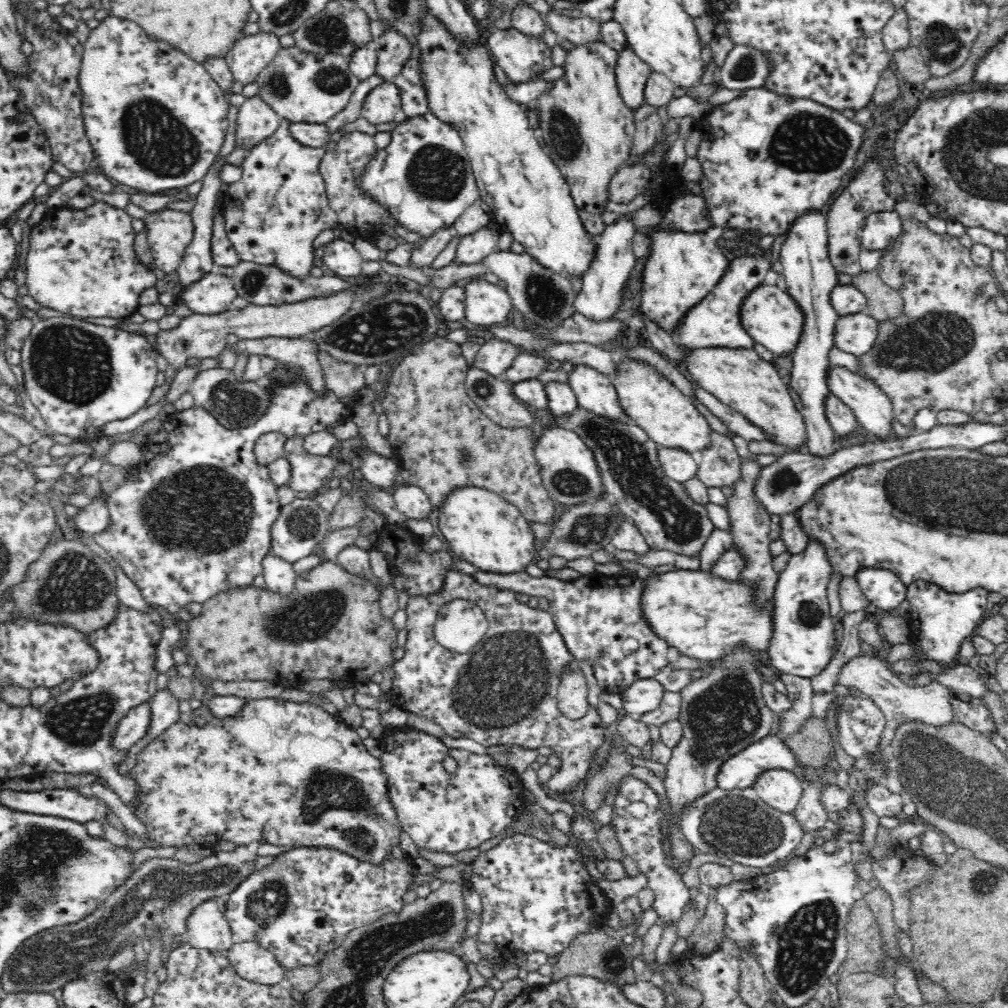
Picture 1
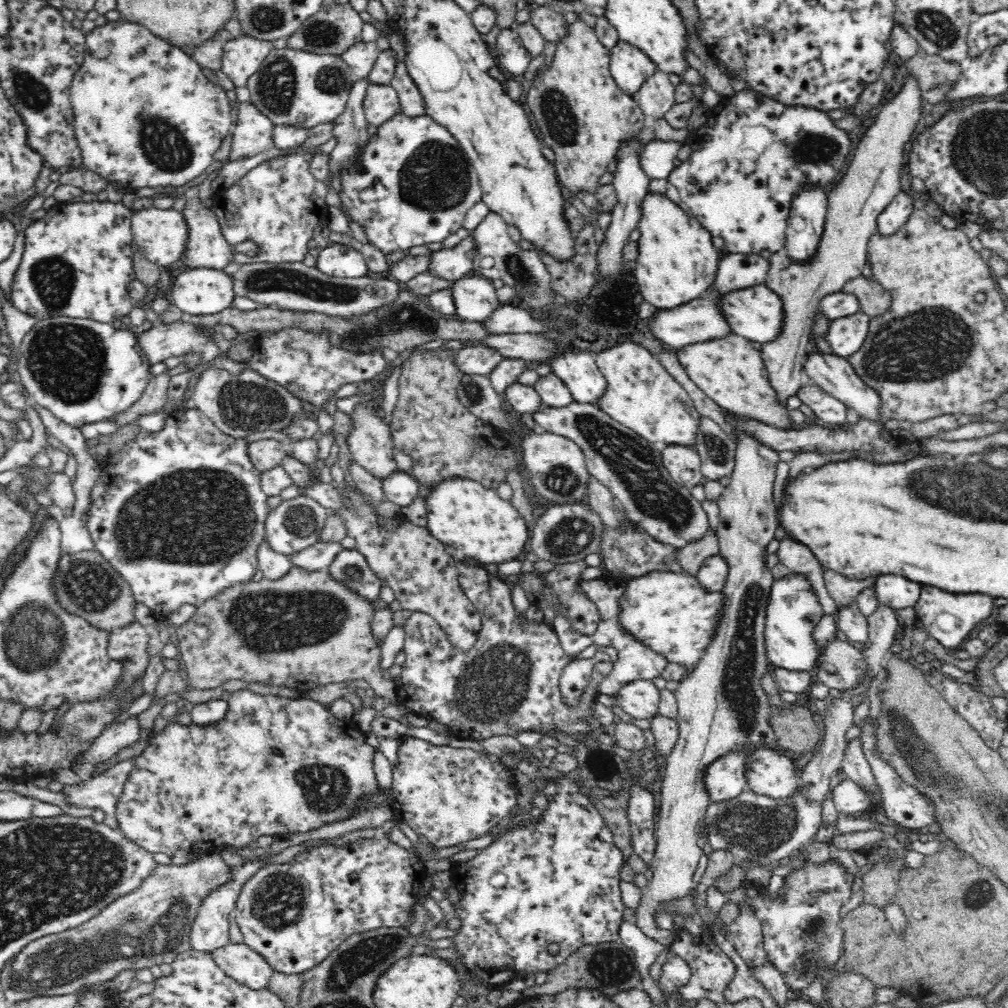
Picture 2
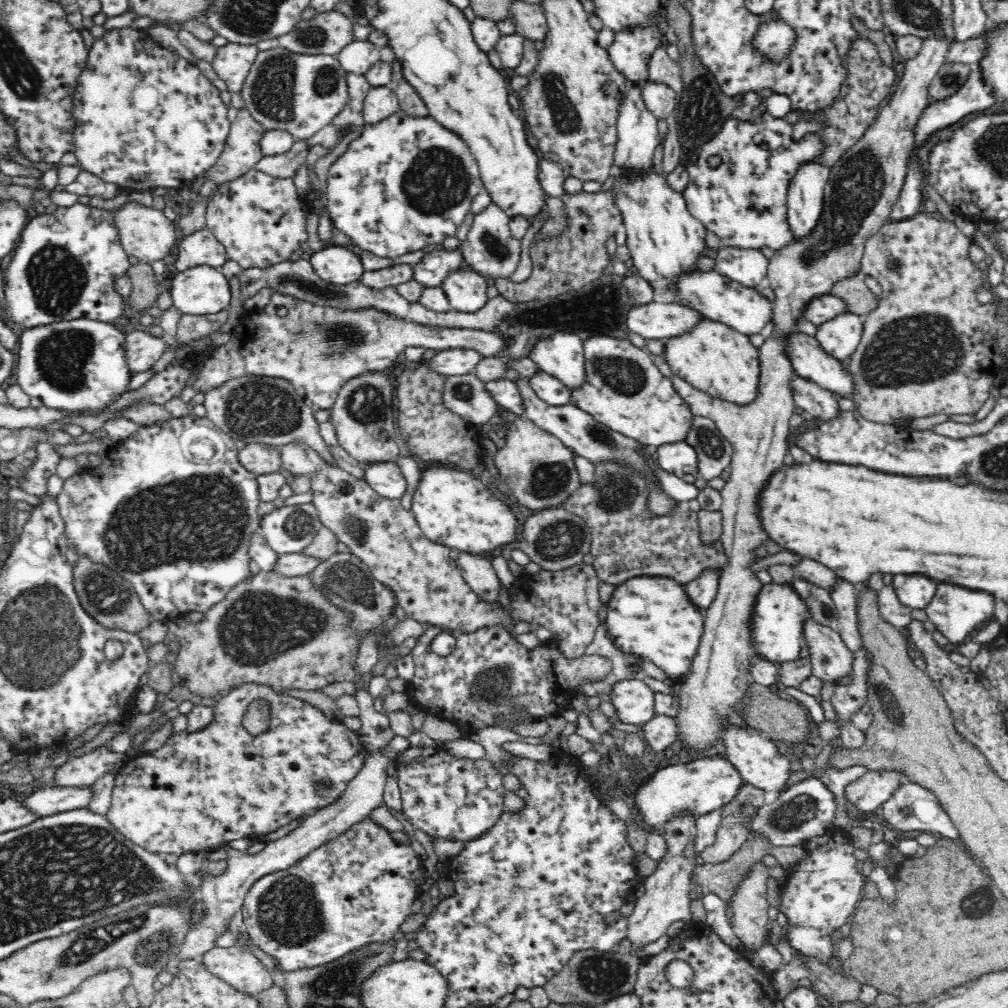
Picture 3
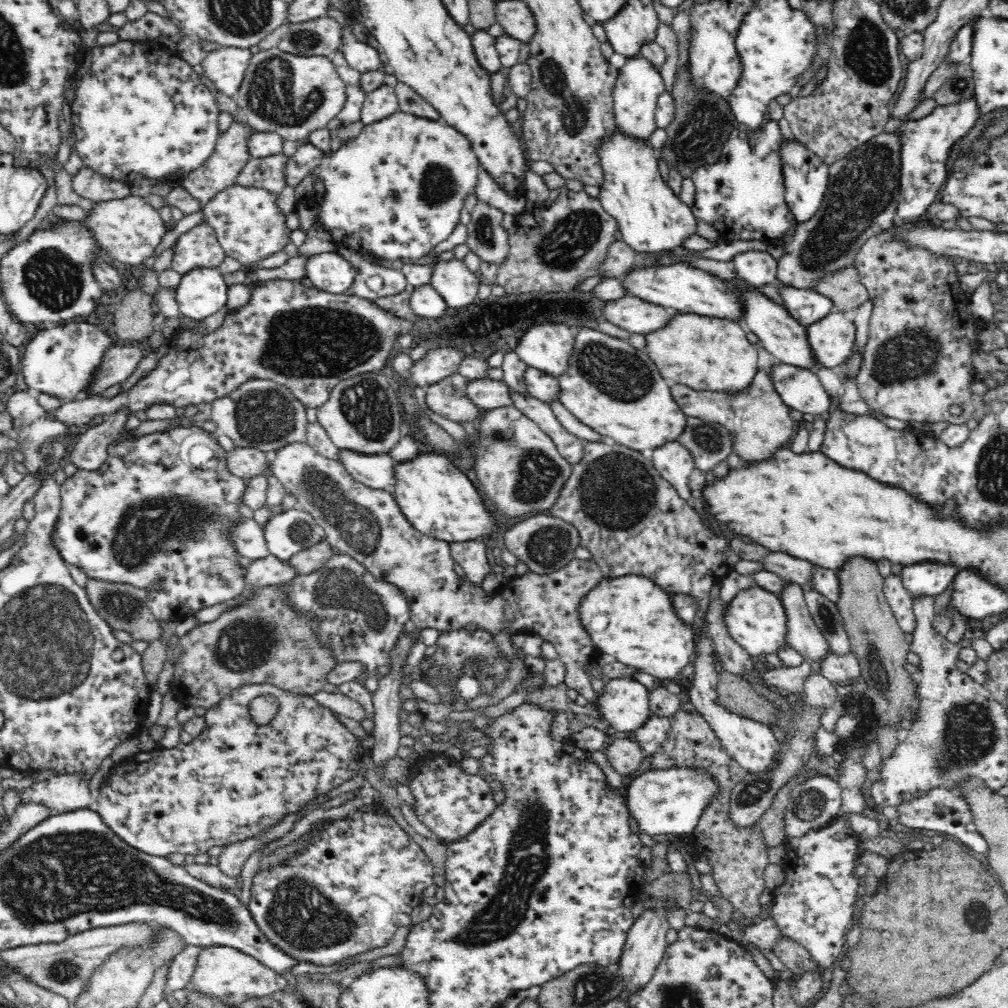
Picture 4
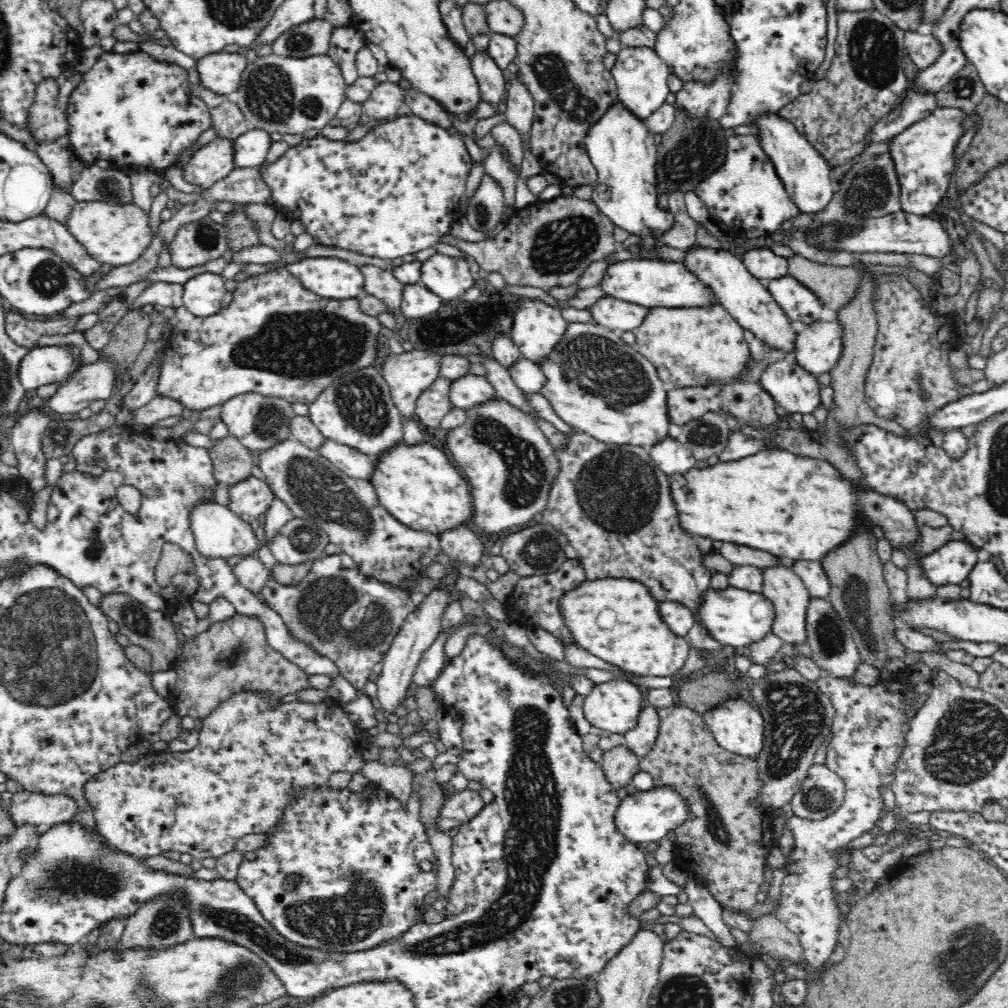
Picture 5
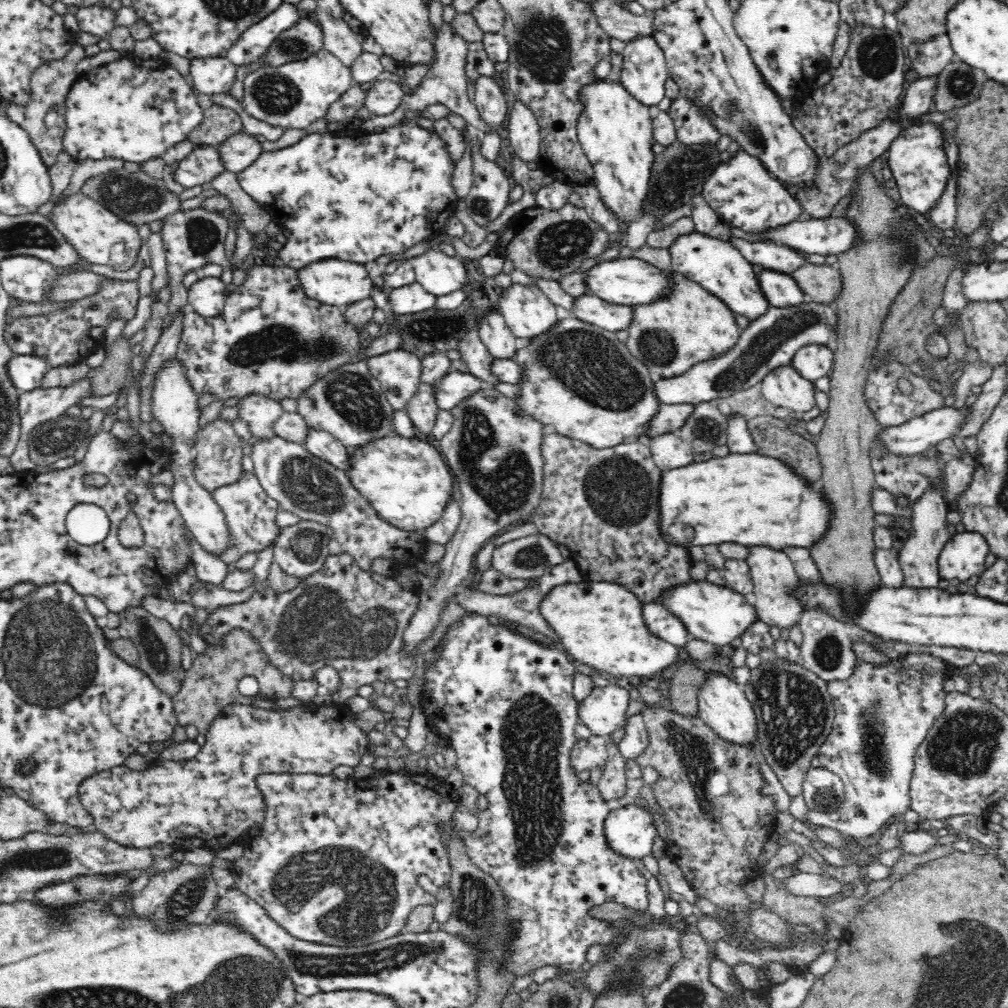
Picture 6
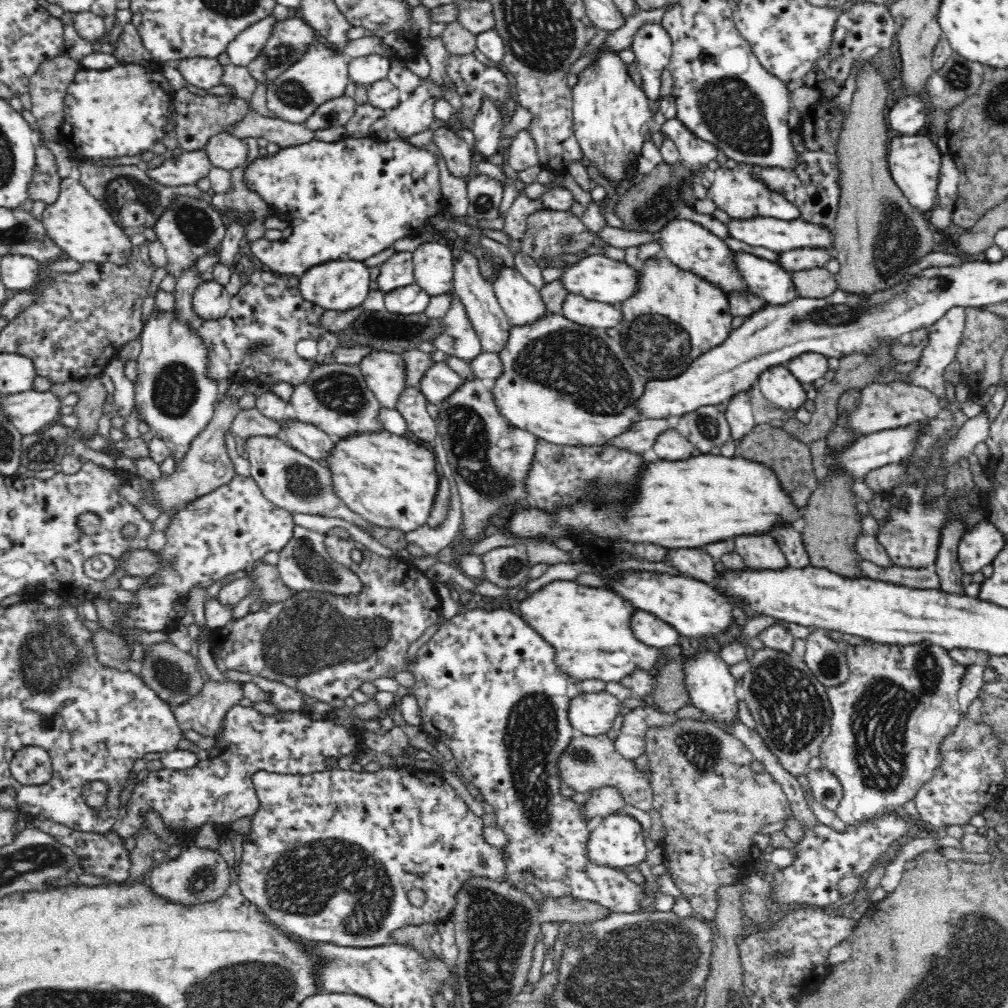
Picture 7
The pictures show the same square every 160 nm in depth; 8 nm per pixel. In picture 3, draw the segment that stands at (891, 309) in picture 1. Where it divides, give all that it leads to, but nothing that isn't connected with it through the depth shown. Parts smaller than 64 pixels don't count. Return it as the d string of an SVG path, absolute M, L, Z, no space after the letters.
M862 276L844 278L844 280L834 285L832 295L842 298L849 307L848 313L867 315L877 310L882 303L883 298L876 296L866 283Z

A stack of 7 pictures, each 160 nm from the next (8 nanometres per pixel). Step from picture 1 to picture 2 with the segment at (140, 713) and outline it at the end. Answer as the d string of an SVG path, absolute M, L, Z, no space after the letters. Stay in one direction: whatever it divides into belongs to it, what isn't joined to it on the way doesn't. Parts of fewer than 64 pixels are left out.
M136 714L126 718L124 722L114 722L114 724L106 727L102 734L94 740L94 744L86 750L82 760L76 764L74 772L83 781L86 781L94 775L93 768L96 764L110 760L122 748L128 748L134 742L141 740L140 732L142 732L142 727L140 727Z

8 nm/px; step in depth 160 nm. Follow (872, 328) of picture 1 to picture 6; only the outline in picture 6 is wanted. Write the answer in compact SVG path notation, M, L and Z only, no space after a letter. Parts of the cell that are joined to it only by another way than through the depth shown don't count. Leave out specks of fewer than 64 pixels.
M822 343L805 344L796 351L791 365L806 379L814 382L828 376L833 369L834 351Z

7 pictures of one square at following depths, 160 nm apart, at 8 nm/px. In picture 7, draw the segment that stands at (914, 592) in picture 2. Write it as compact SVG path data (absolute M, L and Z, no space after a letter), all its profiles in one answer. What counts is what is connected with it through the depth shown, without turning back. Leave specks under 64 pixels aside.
M985 519L968 528L958 543L957 561L965 574L976 574L991 564L1004 548L1001 534Z

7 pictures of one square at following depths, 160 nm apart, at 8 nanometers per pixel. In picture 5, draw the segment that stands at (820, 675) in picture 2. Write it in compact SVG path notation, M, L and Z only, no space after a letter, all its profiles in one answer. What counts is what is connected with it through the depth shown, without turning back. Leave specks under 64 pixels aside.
M774 566L774 568L762 570L762 573L764 573L764 588L761 593L774 603L774 609L776 609L776 618L771 632L782 639L784 644L794 644L794 647L806 644L808 640L806 614L811 601L809 590L792 568Z

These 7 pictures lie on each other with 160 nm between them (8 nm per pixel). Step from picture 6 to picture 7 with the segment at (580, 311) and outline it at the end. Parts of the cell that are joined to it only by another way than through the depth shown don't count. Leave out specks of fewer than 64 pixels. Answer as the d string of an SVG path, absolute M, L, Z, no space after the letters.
M570 293L563 305L563 315L580 325L598 329L614 328L622 324L622 309L612 304L590 300Z

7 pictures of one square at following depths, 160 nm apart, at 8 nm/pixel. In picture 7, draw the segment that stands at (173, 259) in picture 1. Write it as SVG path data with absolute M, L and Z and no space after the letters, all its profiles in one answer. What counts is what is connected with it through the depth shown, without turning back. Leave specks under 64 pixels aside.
M64 178L61 180L61 190L58 201L46 205L43 211L42 222L49 231L51 238L62 247L68 258L73 258L78 263L93 262L104 264L109 262L115 266L128 266L134 245L131 238L112 219L109 210L90 195L79 180Z

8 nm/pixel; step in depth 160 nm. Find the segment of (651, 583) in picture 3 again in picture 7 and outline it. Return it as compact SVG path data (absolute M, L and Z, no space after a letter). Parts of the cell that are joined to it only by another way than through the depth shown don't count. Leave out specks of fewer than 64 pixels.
M556 580L540 590L528 593L517 603L520 616L557 651L557 663L577 681L594 678L604 683L621 682L636 670L655 673L664 662L665 650L649 646L632 629L634 604L616 590L580 586L568 580Z

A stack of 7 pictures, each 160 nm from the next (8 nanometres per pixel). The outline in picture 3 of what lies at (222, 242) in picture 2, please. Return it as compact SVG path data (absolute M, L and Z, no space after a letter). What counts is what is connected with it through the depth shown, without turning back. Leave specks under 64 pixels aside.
M206 227L188 234L186 238L182 238L174 266L178 271L188 270L200 265L220 269L228 260L225 246Z

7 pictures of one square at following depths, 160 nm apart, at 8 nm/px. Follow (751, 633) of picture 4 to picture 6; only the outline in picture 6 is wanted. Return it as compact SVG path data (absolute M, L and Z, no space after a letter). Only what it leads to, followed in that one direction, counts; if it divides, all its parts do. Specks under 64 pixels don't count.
M709 580L676 586L666 590L661 597L666 608L676 613L688 627L690 637L710 642L718 648L728 646L732 640L741 638L754 622L758 622L758 611L751 597L747 597L726 585L718 586Z

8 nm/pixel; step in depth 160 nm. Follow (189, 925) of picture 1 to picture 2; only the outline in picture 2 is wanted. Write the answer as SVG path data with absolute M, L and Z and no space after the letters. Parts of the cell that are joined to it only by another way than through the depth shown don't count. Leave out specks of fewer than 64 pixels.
M264 859L246 860L243 864L232 867L232 873L236 875L232 884L226 884L216 890L212 890L197 910L197 915L191 928L191 948L202 952L213 952L221 946L226 946L230 940L230 922L228 914L234 909L235 900L241 884L246 882L260 867L268 864Z

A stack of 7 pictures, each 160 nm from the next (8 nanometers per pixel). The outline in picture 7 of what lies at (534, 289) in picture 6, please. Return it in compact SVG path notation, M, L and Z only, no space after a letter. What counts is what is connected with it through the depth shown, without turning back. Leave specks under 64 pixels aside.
M503 265L493 288L512 327L530 326L551 314L540 290L521 275L518 267Z

